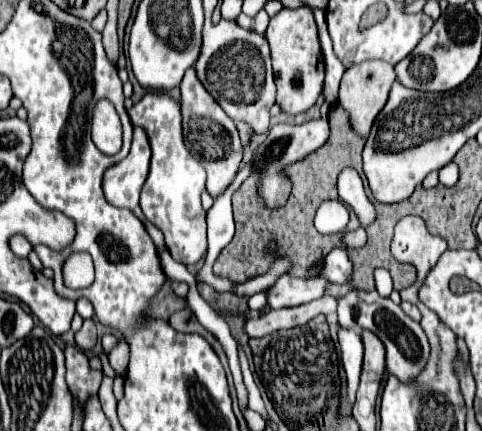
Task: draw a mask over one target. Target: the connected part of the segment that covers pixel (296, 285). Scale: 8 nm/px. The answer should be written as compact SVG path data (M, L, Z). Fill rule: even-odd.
M283 275L269 293L269 307L271 309L283 309L283 307L297 307L303 303L309 303L313 299L319 299L325 295L329 281L325 277L291 277Z

